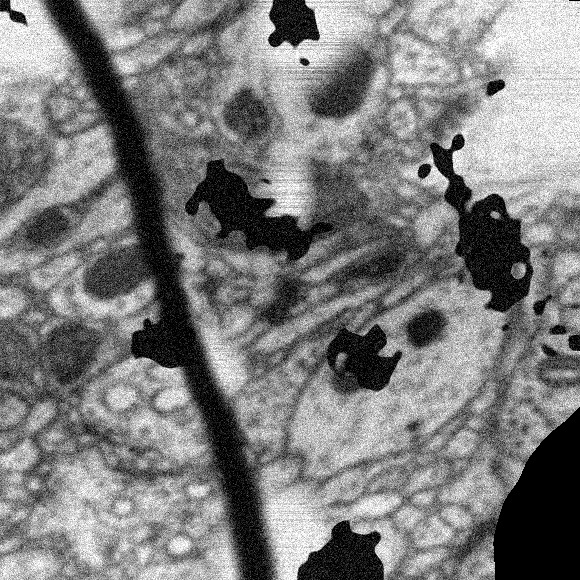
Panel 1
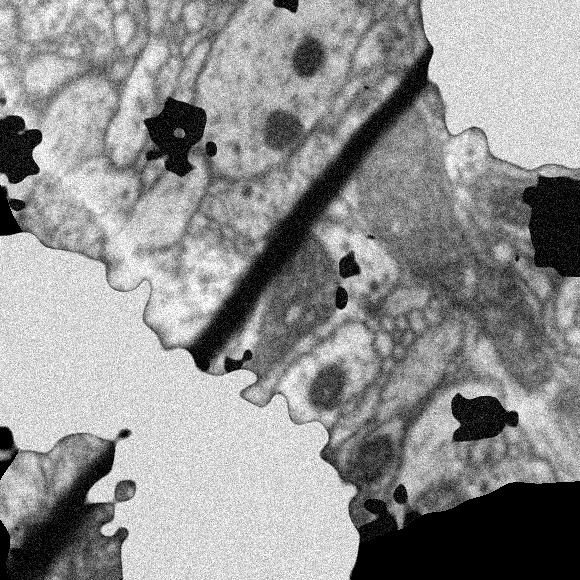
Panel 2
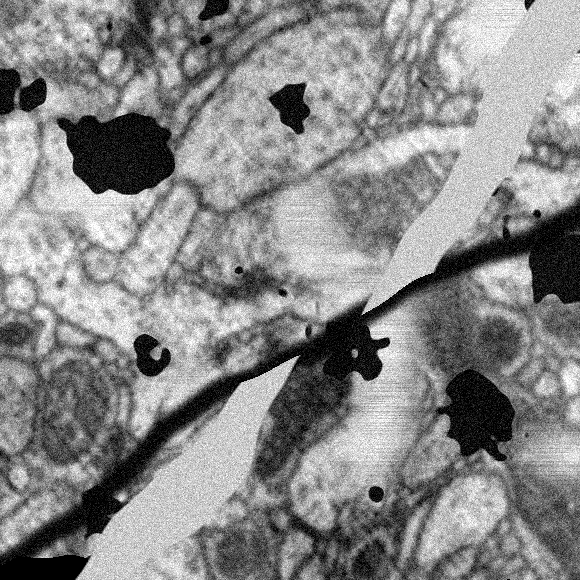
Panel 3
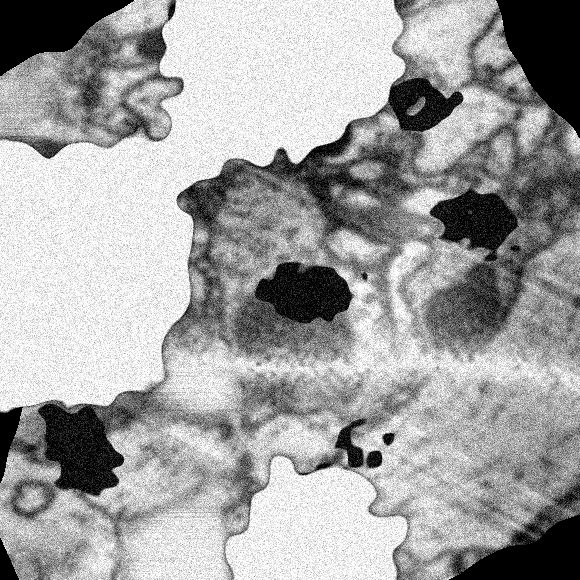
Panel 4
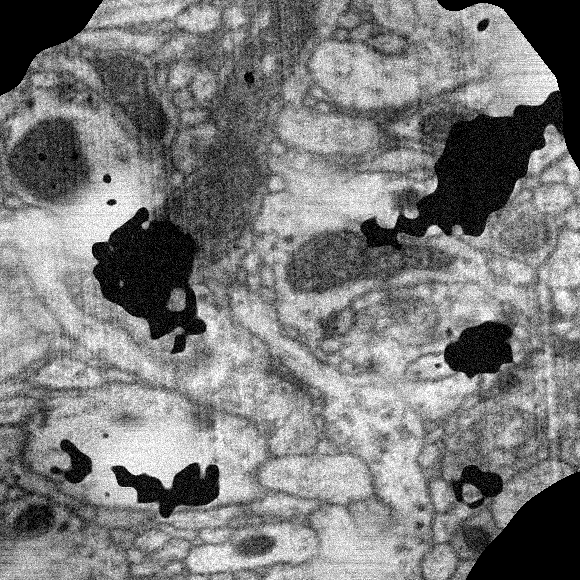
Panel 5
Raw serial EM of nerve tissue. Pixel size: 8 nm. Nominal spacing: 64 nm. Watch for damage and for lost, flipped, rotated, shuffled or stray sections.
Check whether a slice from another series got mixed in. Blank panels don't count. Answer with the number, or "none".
4

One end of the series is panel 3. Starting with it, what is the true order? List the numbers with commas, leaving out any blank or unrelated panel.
3, 5, 2, 1

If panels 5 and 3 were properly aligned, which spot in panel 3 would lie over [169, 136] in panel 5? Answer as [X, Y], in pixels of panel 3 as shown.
[526, 326]

